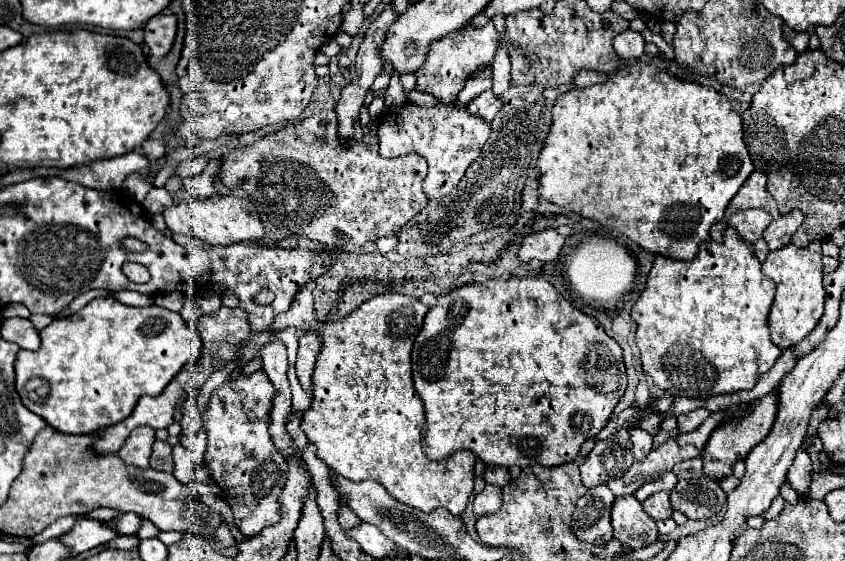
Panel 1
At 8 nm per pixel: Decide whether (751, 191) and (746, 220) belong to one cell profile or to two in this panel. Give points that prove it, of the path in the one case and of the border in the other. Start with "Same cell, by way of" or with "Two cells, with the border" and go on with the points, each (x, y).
Two cells, with the border (729, 218), (742, 210), (747, 210), (750, 208), (759, 208), (762, 210), (767, 210), (772, 216), (773, 220)

